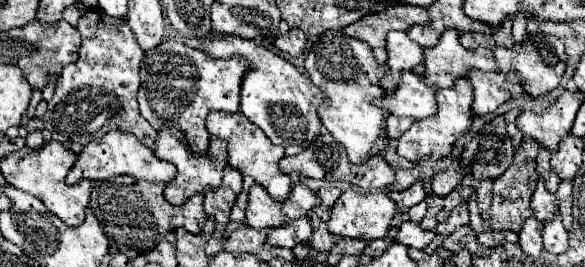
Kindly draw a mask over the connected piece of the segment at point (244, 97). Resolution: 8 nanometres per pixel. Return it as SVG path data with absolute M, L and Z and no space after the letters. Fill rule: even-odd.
M212 31L204 35L200 43L202 51L210 53L212 57L230 57L234 53L242 55L250 63L250 69L242 79L240 111L252 123L256 123L270 137L270 141L282 145L286 149L286 155L300 153L314 141L316 135L320 135L320 119L316 113L318 101L322 101L320 91L312 85L308 75L302 75L290 61L252 39L242 39L236 35L218 35Z

